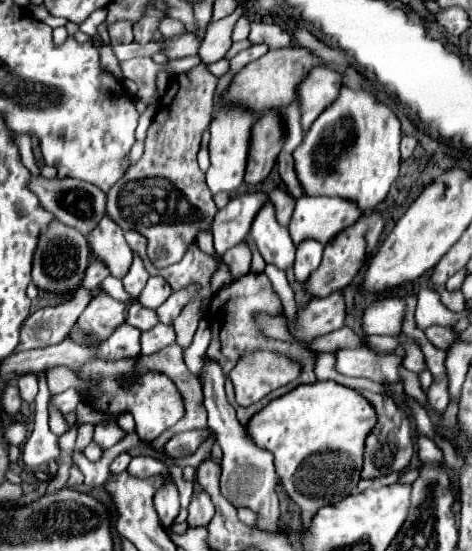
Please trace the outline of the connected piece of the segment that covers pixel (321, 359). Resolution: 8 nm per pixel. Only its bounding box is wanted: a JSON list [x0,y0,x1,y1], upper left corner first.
[315,352,384,393]

